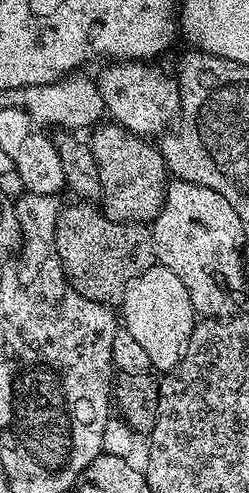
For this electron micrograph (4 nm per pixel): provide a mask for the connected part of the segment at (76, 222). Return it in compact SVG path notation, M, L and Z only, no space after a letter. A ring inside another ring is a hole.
M90 201L63 206L56 221L56 249L72 289L88 301L107 305L121 304L130 284L156 263L154 236L147 224L112 221Z

